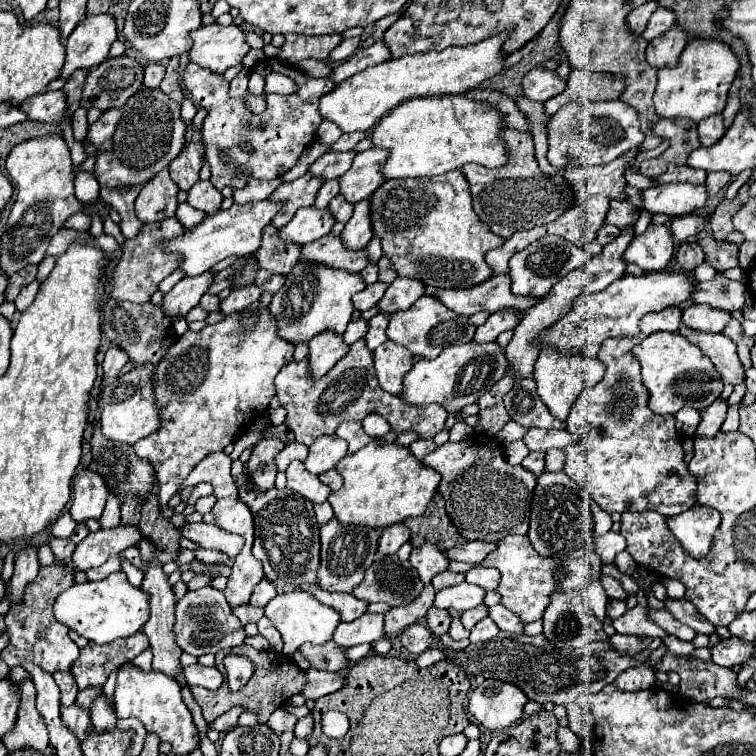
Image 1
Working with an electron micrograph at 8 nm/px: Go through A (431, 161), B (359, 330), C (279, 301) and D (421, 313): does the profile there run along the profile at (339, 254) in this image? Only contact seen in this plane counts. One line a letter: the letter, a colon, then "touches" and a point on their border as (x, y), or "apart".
A: apart
B: apart
C: touches (328, 267)
D: apart

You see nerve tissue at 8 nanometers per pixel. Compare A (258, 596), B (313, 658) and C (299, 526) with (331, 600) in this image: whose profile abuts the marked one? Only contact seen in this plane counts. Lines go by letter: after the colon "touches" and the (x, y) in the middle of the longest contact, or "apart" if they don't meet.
A: apart
B: apart
C: touches (308, 584)

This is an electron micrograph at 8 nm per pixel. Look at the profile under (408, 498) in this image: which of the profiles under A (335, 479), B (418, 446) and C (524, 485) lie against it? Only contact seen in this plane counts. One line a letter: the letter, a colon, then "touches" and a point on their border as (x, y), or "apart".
A: touches (342, 479)
B: touches (413, 455)
C: touches (435, 470)

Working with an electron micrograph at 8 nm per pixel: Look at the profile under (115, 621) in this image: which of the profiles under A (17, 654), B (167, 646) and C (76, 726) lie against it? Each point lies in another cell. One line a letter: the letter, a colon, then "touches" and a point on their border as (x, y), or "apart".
A: touches (53, 608)
B: touches (148, 605)
C: apart

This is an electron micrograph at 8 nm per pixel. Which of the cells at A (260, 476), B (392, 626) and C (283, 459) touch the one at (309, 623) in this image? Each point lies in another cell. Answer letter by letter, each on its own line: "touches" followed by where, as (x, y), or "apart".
A: apart
B: apart
C: apart

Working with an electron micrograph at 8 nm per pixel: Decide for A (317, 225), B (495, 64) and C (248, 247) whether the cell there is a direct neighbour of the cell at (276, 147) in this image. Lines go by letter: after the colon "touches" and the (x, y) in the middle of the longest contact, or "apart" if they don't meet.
A: apart
B: touches (318, 101)
C: apart

